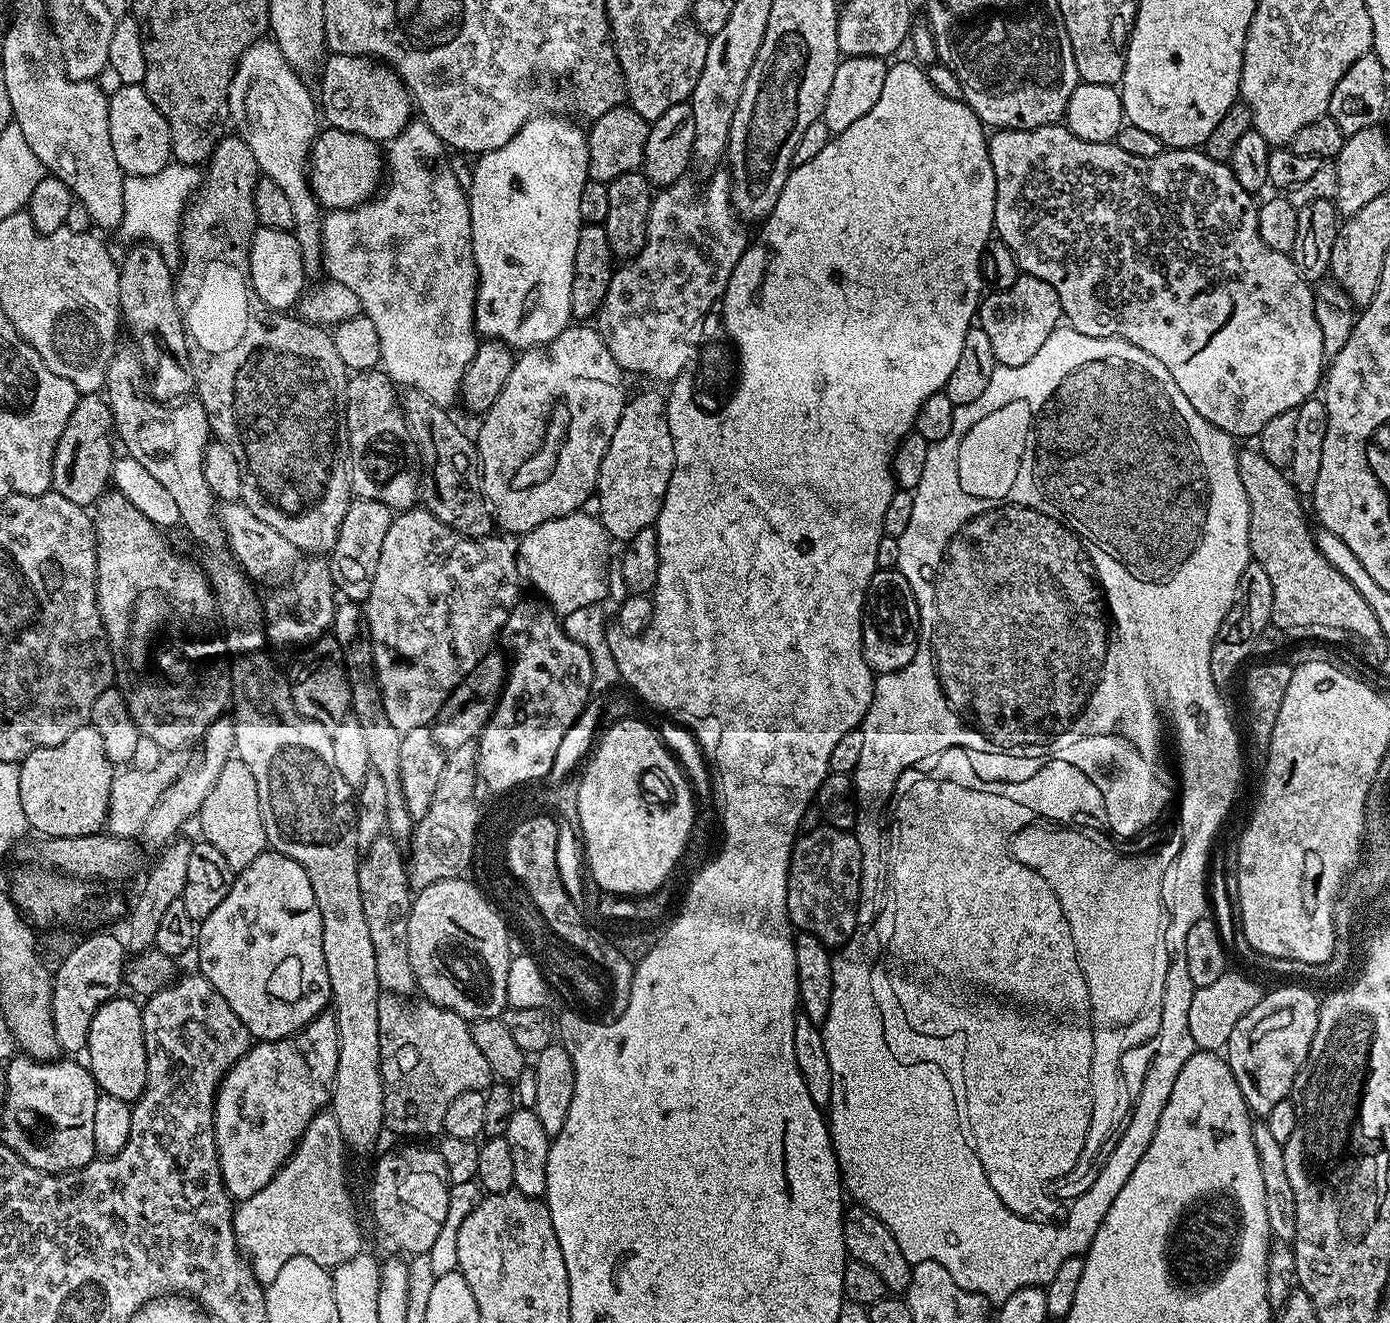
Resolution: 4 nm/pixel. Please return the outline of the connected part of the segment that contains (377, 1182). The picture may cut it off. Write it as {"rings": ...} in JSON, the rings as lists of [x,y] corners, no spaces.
{"rings":[[[400,1146],[386,1151],[372,1176],[370,1206],[377,1226],[407,1255],[427,1255],[449,1209],[450,1181],[439,1149]]]}

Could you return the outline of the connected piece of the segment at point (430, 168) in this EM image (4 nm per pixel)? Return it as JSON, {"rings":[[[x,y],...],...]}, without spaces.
{"rings":[[[410,122],[386,148],[386,187],[367,204],[337,208],[323,217],[324,266],[331,279],[354,290],[363,315],[374,322],[382,342],[380,363],[397,385],[418,390],[448,408],[457,403],[460,383],[476,353],[476,263],[465,185],[444,157],[446,145],[430,125]]]}

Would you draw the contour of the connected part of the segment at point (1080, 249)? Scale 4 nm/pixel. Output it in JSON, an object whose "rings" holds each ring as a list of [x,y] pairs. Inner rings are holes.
{"rings":[[[1063,123],[1042,126],[1034,130],[1010,130],[1005,128],[993,131],[988,136],[988,153],[990,154],[990,166],[994,166],[994,178],[996,179],[994,232],[999,240],[1006,242],[1006,246],[1010,246],[1021,273],[1034,278],[1042,278],[1042,282],[1050,282],[1050,286],[1054,286],[1054,290],[1058,290],[1060,307],[1067,323],[1082,334],[1090,334],[1098,338],[1113,336],[1138,346],[1138,350],[1146,350],[1146,354],[1154,354],[1154,358],[1158,358],[1158,362],[1162,362],[1162,366],[1166,366],[1166,370],[1170,370],[1170,378],[1174,378],[1174,382],[1178,382],[1178,390],[1182,390],[1182,394],[1186,394],[1186,398],[1190,398],[1190,406],[1194,406],[1194,410],[1198,410],[1198,414],[1202,414],[1202,418],[1206,418],[1206,422],[1218,426],[1233,438],[1239,438],[1239,436],[1256,438],[1259,437],[1262,426],[1266,426],[1266,422],[1272,421],[1277,414],[1286,414],[1286,410],[1299,408],[1302,401],[1309,399],[1315,393],[1312,392],[1315,388],[1317,391],[1321,387],[1322,377],[1326,372],[1326,357],[1322,346],[1322,326],[1318,326],[1318,318],[1316,317],[1316,293],[1313,285],[1302,278],[1302,274],[1297,270],[1296,264],[1289,253],[1274,250],[1264,241],[1258,230],[1257,201],[1252,201],[1255,200],[1253,193],[1247,192],[1242,186],[1242,182],[1238,182],[1238,178],[1234,178],[1231,167],[1225,161],[1210,158],[1202,150],[1194,148],[1173,148],[1171,150],[1161,150],[1154,158],[1134,158],[1134,154],[1126,154],[1126,150],[1122,150],[1114,142],[1111,144],[1086,142],[1073,134]]]}

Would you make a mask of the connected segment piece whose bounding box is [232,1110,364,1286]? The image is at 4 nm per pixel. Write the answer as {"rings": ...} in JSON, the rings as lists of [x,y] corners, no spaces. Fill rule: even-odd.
{"rings":[[[331,1110],[318,1112],[278,1174],[250,1199],[239,1201],[232,1214],[236,1244],[261,1284],[269,1286],[278,1270],[299,1255],[329,1270],[361,1255],[364,1236],[348,1193],[344,1152],[346,1145],[336,1115]]]}

